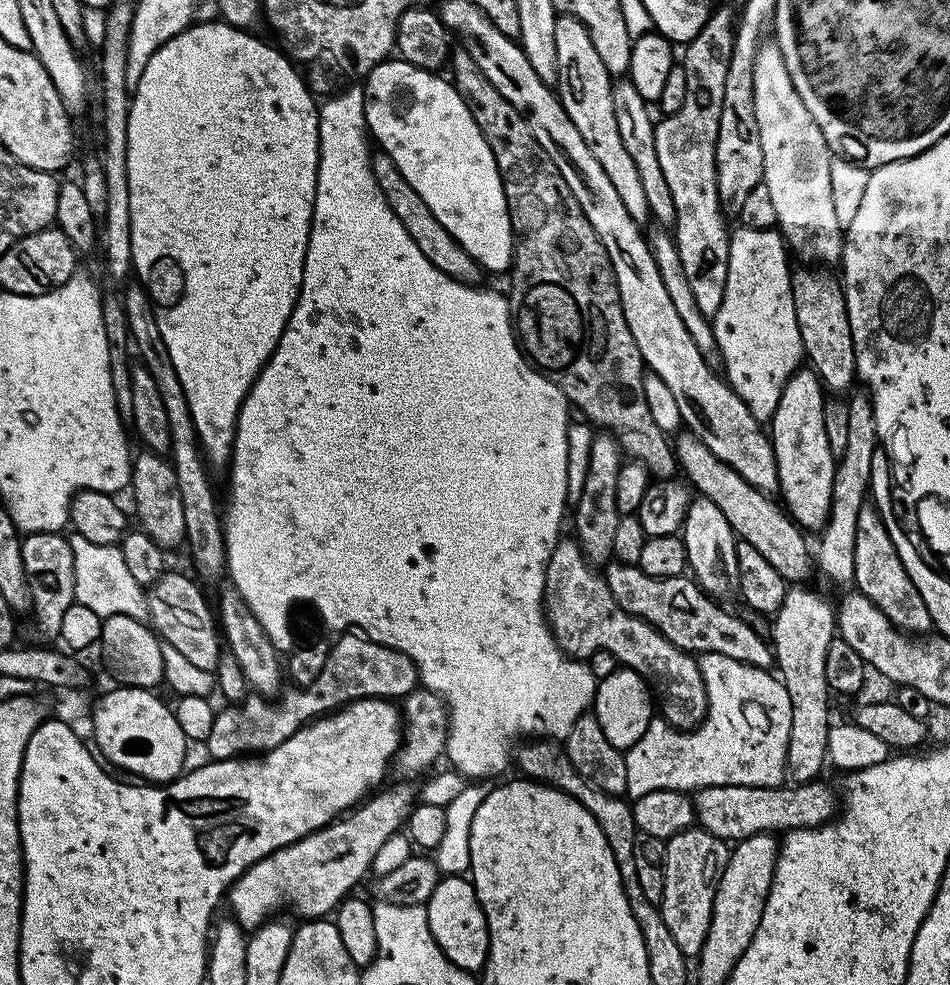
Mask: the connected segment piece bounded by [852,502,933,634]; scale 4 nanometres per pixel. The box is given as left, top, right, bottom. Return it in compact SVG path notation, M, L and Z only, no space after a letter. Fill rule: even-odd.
M866 502L858 510L858 524L854 534L854 574L855 587L878 610L886 616L893 626L909 634L928 634L933 631L930 610L926 610L926 602L922 602L922 594L918 594L918 586L910 582L910 574L906 574L906 566L902 566L902 558L898 558L898 550L890 538L887 527L879 512L871 503Z

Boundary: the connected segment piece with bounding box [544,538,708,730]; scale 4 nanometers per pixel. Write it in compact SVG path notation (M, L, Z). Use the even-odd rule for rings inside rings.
M575 539L556 541L546 566L544 614L560 649L573 658L587 658L596 652L609 652L625 668L633 668L664 699L663 719L674 728L699 728L708 712L704 679L695 655L684 652L654 626L632 616L610 594L603 575L584 557Z

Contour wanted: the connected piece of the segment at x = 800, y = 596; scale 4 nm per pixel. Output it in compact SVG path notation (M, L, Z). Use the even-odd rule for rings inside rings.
M792 586L785 591L782 606L774 614L776 620L772 624L772 636L770 635L770 647L774 653L774 664L778 671L779 679L784 688L790 694L792 703L792 721L790 722L790 738L788 739L788 759L786 761L786 772L796 784L805 784L815 781L824 764L829 759L828 755L828 696L830 689L826 680L826 654L827 648L837 635L836 614L834 604L824 596L804 588L808 586Z

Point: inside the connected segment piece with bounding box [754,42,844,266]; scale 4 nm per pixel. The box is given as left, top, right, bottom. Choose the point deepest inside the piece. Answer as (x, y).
(796, 156)

